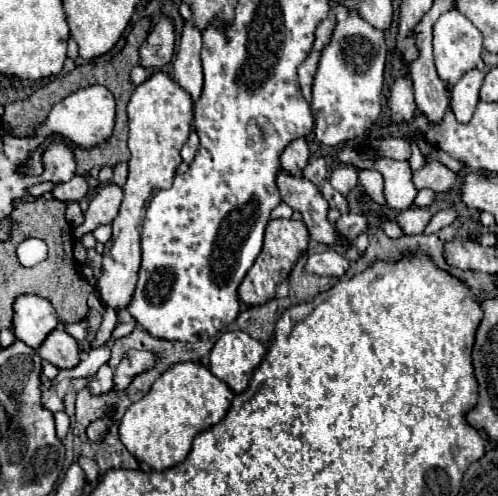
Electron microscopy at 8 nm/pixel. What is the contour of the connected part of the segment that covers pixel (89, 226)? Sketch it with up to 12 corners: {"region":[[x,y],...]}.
{"region":[[106,184],[74,230],[76,240],[100,224],[112,224],[122,202],[122,188]]}

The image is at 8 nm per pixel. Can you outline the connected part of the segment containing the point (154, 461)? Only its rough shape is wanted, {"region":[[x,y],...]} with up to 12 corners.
{"region":[[178,362],[118,422],[152,470],[188,456],[234,392],[206,366]]}

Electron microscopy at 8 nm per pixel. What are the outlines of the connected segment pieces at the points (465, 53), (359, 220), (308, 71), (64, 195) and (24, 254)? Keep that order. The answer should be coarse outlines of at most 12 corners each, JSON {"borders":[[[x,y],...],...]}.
{"borders":[[[458,10],[434,24],[438,76],[482,68],[482,34]],[[342,214],[336,228],[352,242],[368,226],[360,214]],[[312,50],[298,68],[300,88],[312,100],[312,80],[318,70],[320,52]],[[84,176],[56,184],[52,196],[60,202],[82,200],[88,192]],[[38,238],[18,244],[22,266],[34,266],[46,258],[46,244]]]}

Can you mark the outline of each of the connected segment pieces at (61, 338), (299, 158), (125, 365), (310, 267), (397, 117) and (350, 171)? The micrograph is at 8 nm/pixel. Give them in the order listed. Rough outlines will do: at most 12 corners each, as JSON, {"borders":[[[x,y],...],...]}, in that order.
{"borders":[[[52,330],[38,354],[56,368],[80,362],[78,342],[64,330]],[[304,138],[282,152],[282,170],[300,176],[310,152]],[[130,350],[114,372],[118,390],[156,362],[152,352]],[[336,250],[310,254],[306,270],[318,276],[344,276],[350,262]],[[410,78],[394,82],[392,122],[414,118],[416,102]],[[340,162],[330,184],[342,196],[356,188],[356,166]]]}

